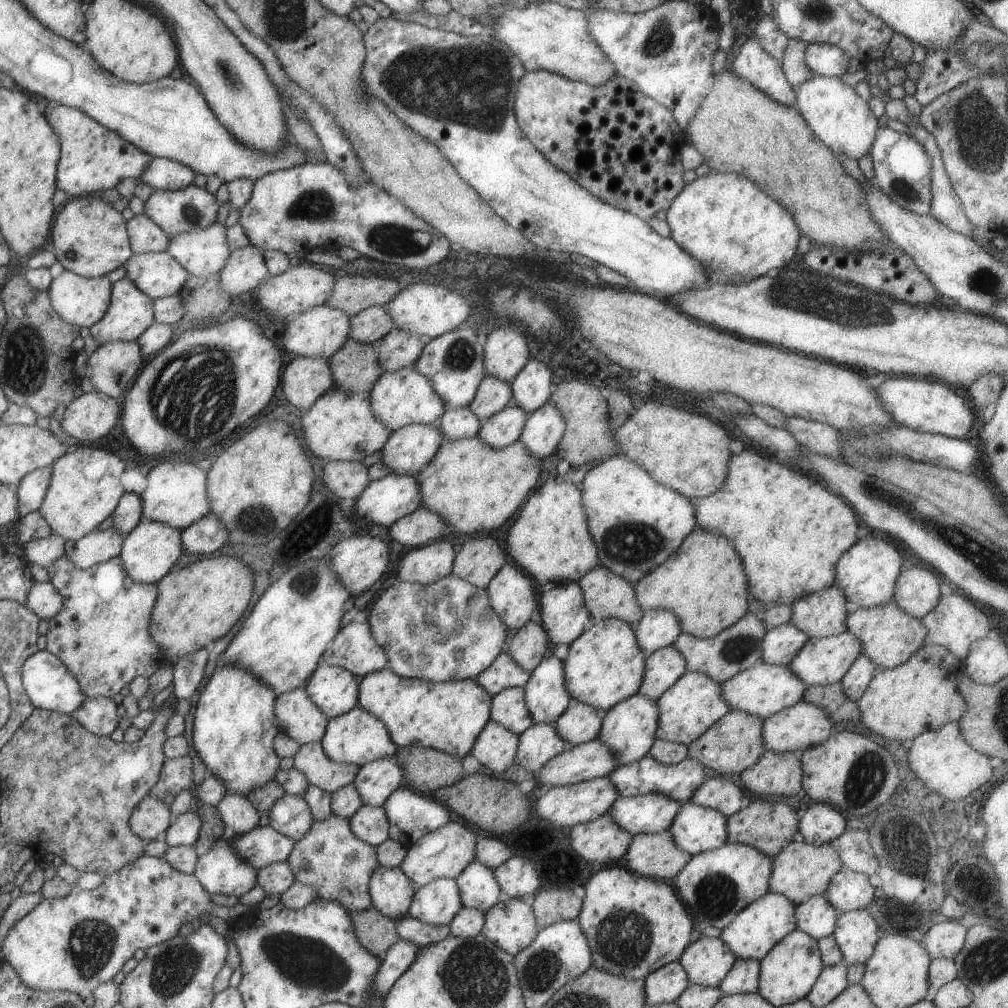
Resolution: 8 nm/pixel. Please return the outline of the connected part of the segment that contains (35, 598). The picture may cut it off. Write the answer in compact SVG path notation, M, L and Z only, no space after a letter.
M34 581L29 589L25 606L31 609L40 619L49 620L62 606L62 598L57 589L50 583Z

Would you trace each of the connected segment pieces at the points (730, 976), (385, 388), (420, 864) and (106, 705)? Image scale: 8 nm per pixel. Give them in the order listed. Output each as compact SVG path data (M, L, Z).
M735 959L729 972L721 980L719 989L723 995L757 993L759 973L759 961Z
M413 366L396 371L384 371L372 384L370 407L373 416L380 420L390 431L405 425L433 425L445 412L447 406L437 396L431 383L425 376L419 374Z
M449 821L441 828L425 833L417 839L417 842L410 844L399 867L417 888L438 878L454 879L470 862L474 861L475 843L479 839L479 835L474 834L474 831L471 826L467 828L463 824Z
M99 695L86 698L70 715L91 734L109 737L117 728L116 708L112 698Z

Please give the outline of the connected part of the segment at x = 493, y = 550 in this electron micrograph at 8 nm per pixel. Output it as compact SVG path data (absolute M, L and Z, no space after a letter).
M491 537L463 542L452 562L451 574L476 586L487 588L495 573L505 564L505 554Z

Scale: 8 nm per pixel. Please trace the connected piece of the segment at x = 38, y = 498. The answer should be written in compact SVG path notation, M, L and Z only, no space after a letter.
M52 466L39 467L28 472L15 488L18 516L37 511L48 489Z

